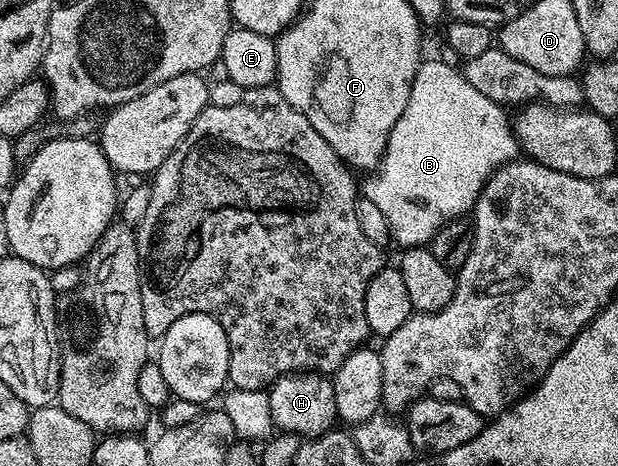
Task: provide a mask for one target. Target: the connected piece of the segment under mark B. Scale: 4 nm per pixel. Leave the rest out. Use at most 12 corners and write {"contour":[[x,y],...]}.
{"contour":[[439,59],[363,181],[401,247],[518,156],[506,110]]}

